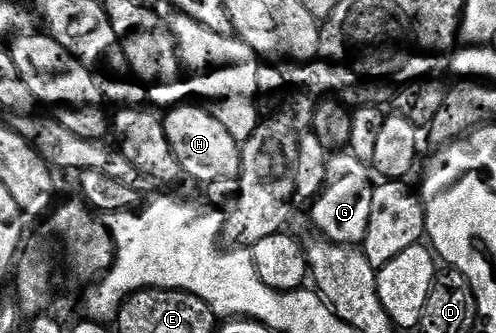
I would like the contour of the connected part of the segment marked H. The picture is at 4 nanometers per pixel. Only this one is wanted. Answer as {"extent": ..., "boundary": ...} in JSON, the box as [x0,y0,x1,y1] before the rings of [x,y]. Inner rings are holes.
{"extent":[163,105,241,184],"boundary":[[[187,105],[170,107],[163,118],[163,134],[167,138],[167,147],[181,164],[184,175],[188,179],[196,178],[200,184],[226,178],[238,179],[241,146],[235,141],[235,135],[227,131],[227,126],[221,124],[218,118],[211,115],[210,109],[202,105]]]}

